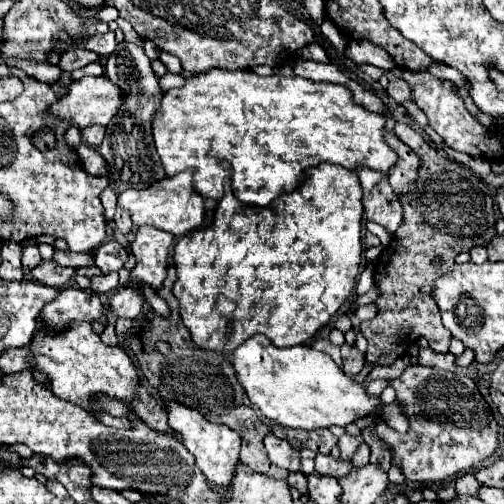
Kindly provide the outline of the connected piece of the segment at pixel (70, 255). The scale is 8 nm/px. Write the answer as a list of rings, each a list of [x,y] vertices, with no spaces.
[[[56,250],[54,260],[56,260],[60,266],[80,268],[80,266],[92,266],[92,264],[94,264],[94,254],[92,254],[92,252],[86,252],[86,254],[76,254],[76,252],[70,252],[70,250],[64,250],[64,252]]]

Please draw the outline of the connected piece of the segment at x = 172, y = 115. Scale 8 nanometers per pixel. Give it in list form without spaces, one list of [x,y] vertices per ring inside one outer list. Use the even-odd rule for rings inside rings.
[[[222,68],[194,74],[186,80],[184,88],[168,90],[152,122],[156,150],[166,176],[190,168],[194,170],[194,188],[204,198],[220,200],[226,190],[232,190],[240,202],[254,206],[268,206],[274,198],[290,194],[298,184],[302,184],[306,170],[322,162],[342,164],[348,170],[362,166],[388,174],[390,168],[398,164],[398,154],[384,140],[384,126],[386,118],[356,104],[352,92],[342,84],[312,82],[300,76],[262,78],[250,70]],[[222,160],[230,164],[230,170],[222,168]]]

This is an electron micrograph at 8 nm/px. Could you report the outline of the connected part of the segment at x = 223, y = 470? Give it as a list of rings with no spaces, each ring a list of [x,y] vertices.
[[[176,402],[166,404],[166,412],[168,412],[168,424],[176,432],[182,434],[184,446],[196,458],[196,466],[202,470],[202,474],[210,482],[218,484],[220,488],[228,488],[232,478],[234,478],[234,466],[238,464],[238,454],[240,454],[240,444],[242,444],[240,436],[234,430],[230,430],[228,426],[224,426],[224,424],[206,422],[202,418],[202,414],[198,414],[192,408],[186,408],[182,404],[176,404]]]

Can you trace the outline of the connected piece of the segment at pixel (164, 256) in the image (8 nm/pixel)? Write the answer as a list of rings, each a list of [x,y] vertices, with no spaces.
[[[140,226],[132,242],[132,252],[136,256],[136,268],[130,272],[130,286],[148,284],[154,290],[162,286],[168,268],[168,252],[174,242],[170,232]]]

